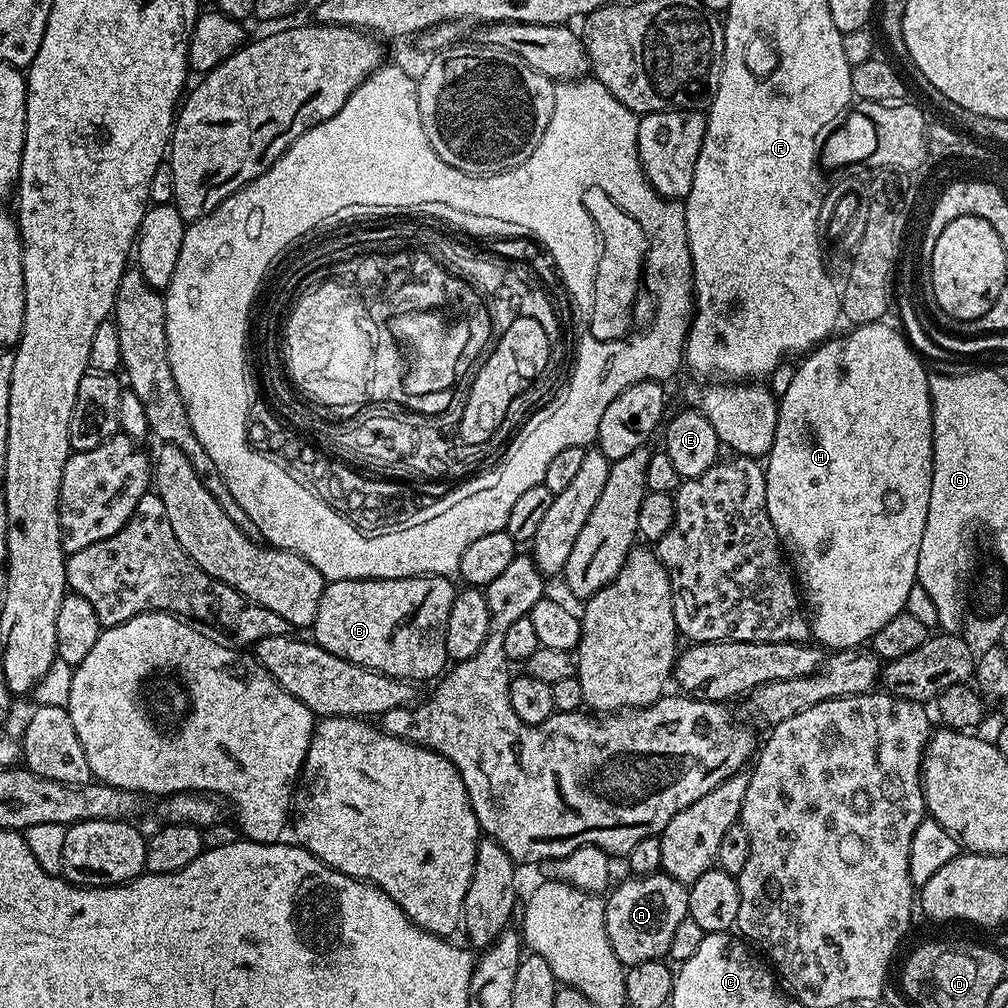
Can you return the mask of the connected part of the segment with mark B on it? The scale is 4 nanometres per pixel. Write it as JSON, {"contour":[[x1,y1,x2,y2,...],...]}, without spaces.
{"contour":[[411,576,401,580,334,580,324,585,322,602,310,629,315,643,362,668,397,676,399,680,417,682,439,677,449,663,446,650,446,626,458,591,446,576]]}

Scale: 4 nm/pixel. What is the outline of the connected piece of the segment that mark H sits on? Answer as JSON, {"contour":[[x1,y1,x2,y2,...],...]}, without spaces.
{"contour":[[888,322,861,324,845,336,833,335,803,357,800,369,778,396,778,422,774,442,766,457,766,510,780,540,780,547,790,561,791,571,799,587,806,593,810,609,810,636,817,645,828,650,856,650,867,645,894,614,905,611,912,588,917,587,918,546,922,546,922,530,926,530,926,514,930,506,932,481,932,399,928,393,929,369,924,369,922,356,906,339,903,331,894,329]]}

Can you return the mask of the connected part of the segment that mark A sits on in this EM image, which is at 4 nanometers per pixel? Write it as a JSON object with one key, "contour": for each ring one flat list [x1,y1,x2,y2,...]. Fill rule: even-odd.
{"contour":[[663,870,649,876,629,875,627,879,613,887,604,900,606,938,610,938,614,954,625,966,664,960,675,928,688,917,689,885,670,878]]}

